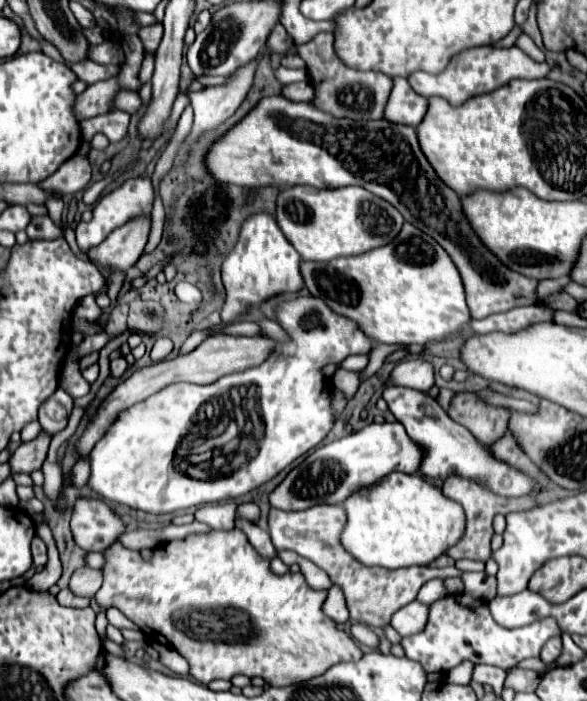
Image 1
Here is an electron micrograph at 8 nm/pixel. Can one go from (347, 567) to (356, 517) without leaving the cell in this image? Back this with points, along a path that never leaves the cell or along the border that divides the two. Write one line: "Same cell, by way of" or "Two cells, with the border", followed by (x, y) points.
Two cells, with the border (341, 505), (347, 515), (346, 524), (340, 533), (341, 546), (348, 552), (348, 555), (351, 555), (366, 567), (380, 566), (388, 568)

